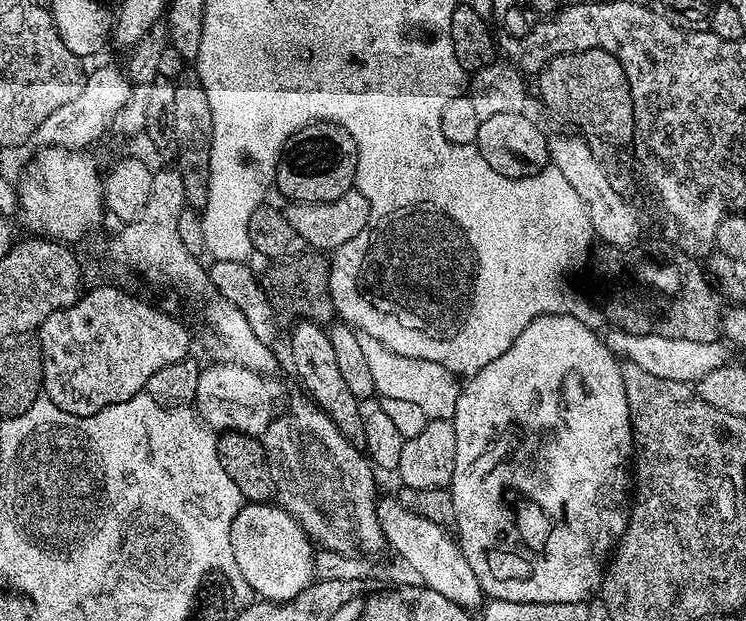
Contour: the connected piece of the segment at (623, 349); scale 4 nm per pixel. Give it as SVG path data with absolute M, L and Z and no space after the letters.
M612 330L609 333L609 336L606 336L606 343L613 356L638 366L646 370L646 374L654 374L658 378L691 385L693 382L706 378L706 374L725 367L729 363L729 349L720 342L686 342L683 338L632 336L629 332L619 330Z

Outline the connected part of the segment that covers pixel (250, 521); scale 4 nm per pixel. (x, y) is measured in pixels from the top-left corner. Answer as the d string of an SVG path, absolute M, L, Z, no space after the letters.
M248 502L232 523L232 549L238 570L249 589L268 602L293 600L314 580L314 544L283 507Z

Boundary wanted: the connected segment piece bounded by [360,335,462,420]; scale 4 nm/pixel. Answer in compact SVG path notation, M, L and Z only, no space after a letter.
M361 335L360 341L362 342L362 354L366 354L366 366L370 370L373 389L377 393L380 392L381 397L414 402L428 416L429 420L451 420L456 415L462 384L461 381L456 381L459 379L449 368L444 368L438 362L419 360L413 356L403 356L399 350L390 350L387 344L382 343L381 340L375 340L373 336Z

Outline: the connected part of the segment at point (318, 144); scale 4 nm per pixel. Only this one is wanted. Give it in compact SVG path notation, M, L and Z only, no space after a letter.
M308 124L299 128L280 149L280 157L276 160L274 181L276 188L285 196L285 201L297 204L321 204L334 202L334 198L342 198L342 194L353 191L356 182L356 147L354 138L346 134L344 128L336 124Z

